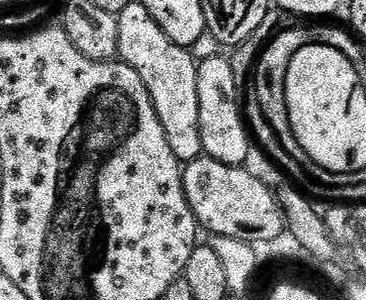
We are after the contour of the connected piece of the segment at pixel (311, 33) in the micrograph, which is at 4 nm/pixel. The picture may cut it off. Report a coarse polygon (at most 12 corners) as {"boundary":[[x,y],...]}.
{"boundary":[[292,27],[256,63],[256,103],[283,154],[303,160],[286,109],[298,49],[336,42],[332,27]]}

